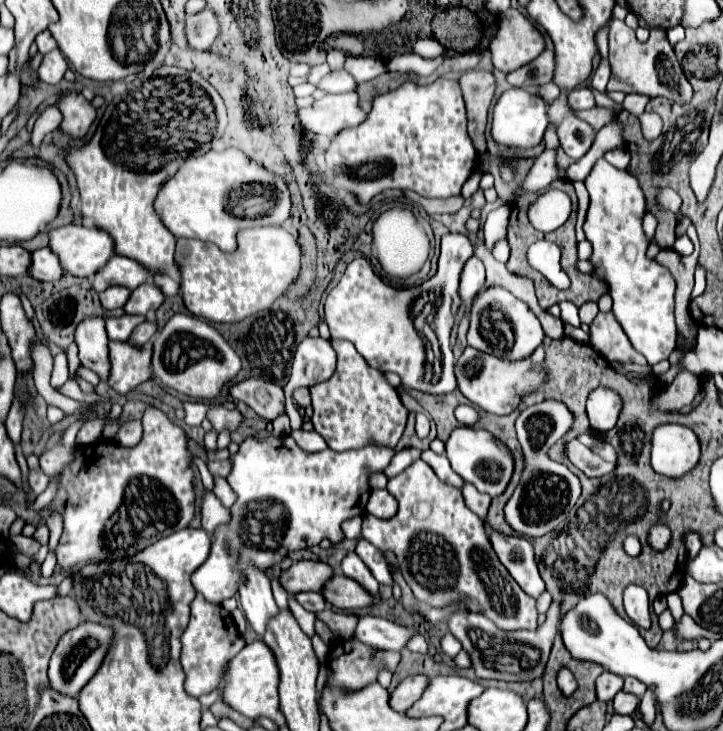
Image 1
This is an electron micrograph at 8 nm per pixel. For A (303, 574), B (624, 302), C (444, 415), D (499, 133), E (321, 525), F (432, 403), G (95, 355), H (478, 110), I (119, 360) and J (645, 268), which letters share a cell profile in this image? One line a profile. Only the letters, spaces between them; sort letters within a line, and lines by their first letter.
A
B J
C F
D
E
G
H
I

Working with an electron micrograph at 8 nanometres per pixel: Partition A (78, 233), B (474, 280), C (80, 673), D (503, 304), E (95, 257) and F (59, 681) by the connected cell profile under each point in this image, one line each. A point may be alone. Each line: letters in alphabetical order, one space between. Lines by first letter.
A E
B
C F
D

